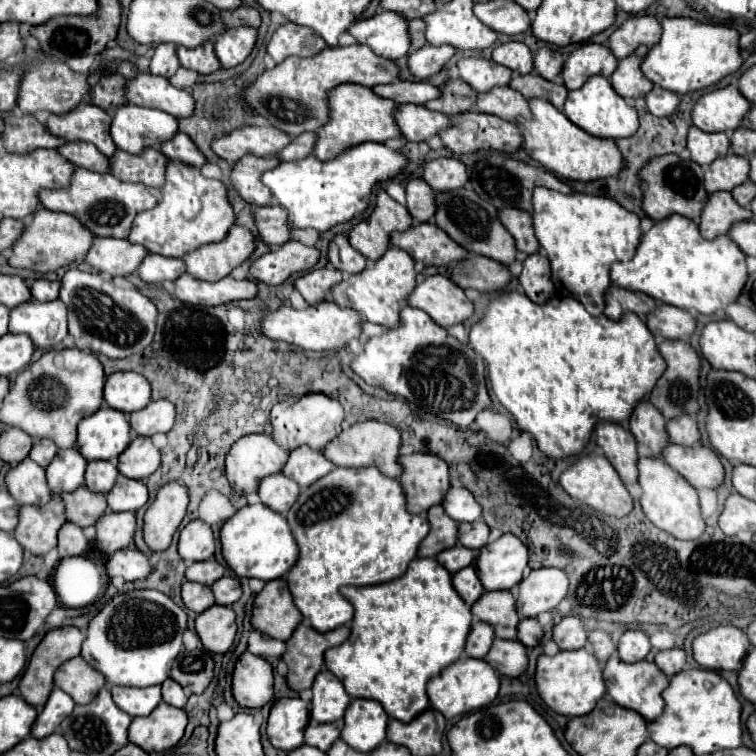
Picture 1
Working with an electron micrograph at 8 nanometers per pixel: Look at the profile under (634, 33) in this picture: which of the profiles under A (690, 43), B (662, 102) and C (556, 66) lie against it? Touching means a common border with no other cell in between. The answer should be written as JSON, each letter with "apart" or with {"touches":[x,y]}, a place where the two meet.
{"A":{"touches":[661,33]},"B":"apart","C":"apart"}

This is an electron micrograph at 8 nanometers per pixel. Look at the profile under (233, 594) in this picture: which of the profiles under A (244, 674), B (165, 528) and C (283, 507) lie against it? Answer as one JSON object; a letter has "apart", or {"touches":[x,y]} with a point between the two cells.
{"A":"apart","B":"apart","C":"apart"}

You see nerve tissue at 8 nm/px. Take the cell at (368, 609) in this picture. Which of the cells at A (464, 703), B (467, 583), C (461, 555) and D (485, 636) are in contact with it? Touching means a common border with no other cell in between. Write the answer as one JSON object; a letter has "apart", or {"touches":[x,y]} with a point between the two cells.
{"A":{"touches":[435,675]},"B":{"touches":[458,593]},"C":{"touches":[442,566]},"D":{"touches":[466,636]}}

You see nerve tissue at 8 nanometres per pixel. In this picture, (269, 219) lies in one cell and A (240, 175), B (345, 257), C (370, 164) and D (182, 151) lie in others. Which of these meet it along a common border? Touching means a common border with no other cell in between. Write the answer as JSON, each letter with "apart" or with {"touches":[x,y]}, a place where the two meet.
{"A":{"touches":[265,205]},"B":"apart","C":{"touches":[287,212]},"D":"apart"}

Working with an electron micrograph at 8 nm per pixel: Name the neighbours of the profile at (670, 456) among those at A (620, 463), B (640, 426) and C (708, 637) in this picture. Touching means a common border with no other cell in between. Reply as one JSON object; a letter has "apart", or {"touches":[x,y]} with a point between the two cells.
{"A":"apart","B":{"touches":[664,449]},"C":"apart"}

